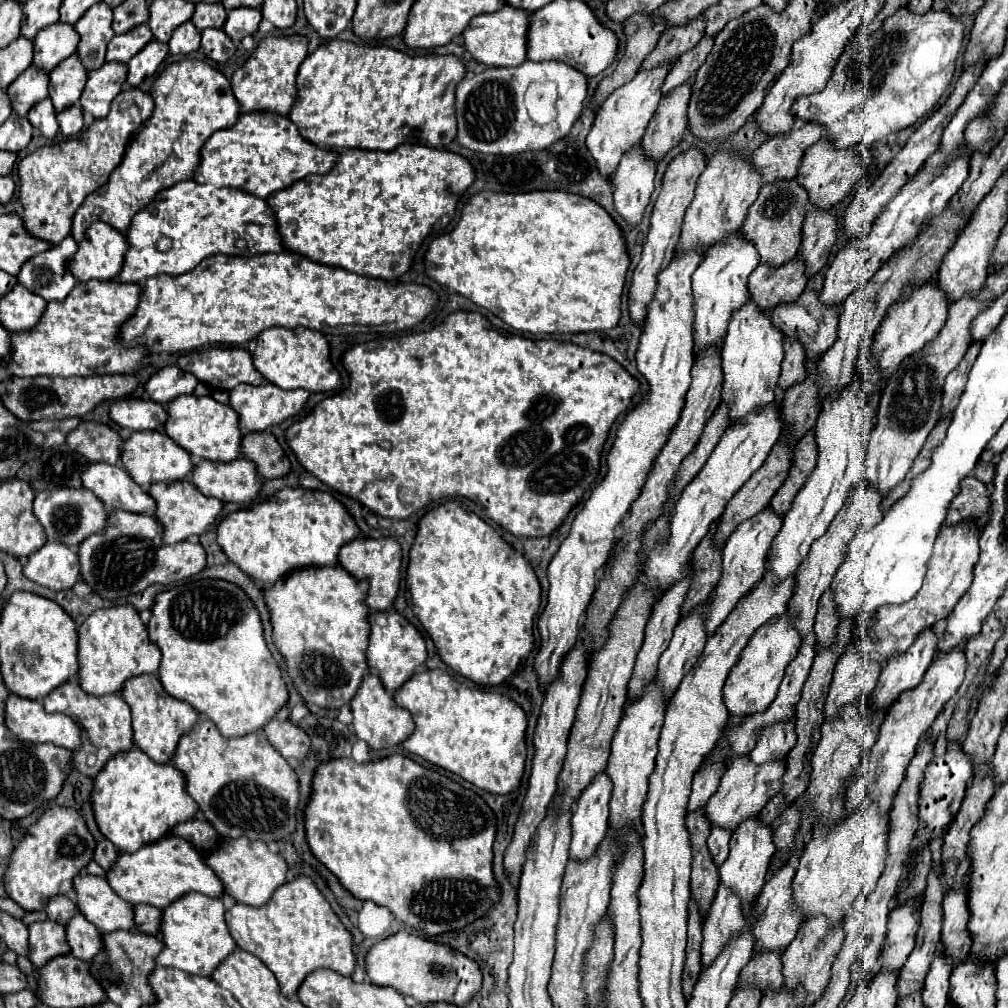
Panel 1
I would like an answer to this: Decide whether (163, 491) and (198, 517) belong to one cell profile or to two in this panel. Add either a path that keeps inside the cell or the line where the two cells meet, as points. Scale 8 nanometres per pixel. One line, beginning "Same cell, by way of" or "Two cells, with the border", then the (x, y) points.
Same cell, by way of (180, 504)

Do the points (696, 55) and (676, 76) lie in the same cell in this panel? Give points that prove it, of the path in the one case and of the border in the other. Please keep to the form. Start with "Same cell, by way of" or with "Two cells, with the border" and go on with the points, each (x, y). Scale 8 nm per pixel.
Same cell, by way of (686, 63)

